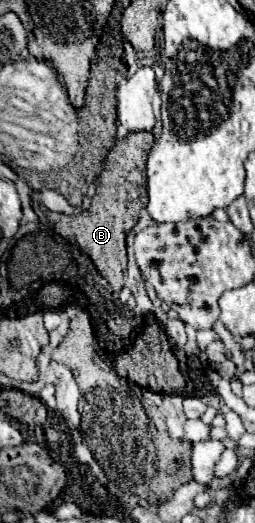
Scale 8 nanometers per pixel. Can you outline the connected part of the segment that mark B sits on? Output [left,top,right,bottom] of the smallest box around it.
[74,132,154,290]

